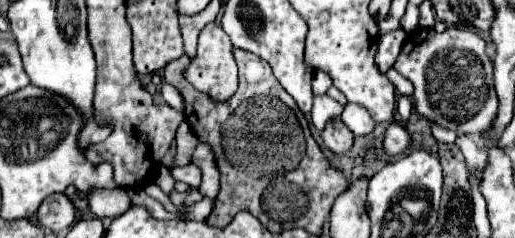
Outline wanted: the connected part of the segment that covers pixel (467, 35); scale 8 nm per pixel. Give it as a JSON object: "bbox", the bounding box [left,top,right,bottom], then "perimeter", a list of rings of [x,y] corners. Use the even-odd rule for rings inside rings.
{"bbox":[394,26,498,134],"perimeter":[[[450,26],[442,34],[432,28],[412,32],[396,58],[394,68],[414,86],[414,110],[458,134],[480,134],[494,128],[498,96],[494,92],[494,64],[486,54],[486,42],[468,30]]]}

